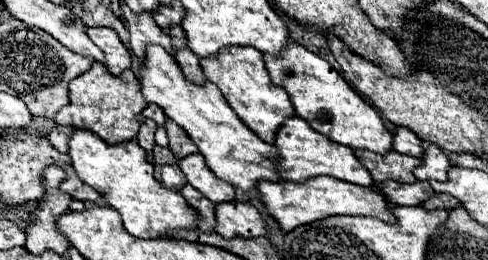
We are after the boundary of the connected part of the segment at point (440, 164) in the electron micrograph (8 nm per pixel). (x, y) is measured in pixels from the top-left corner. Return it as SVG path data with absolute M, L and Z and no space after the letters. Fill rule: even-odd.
M430 144L424 148L422 164L418 168L414 168L412 174L416 176L416 180L430 180L430 178L432 180L446 180L448 168L450 168L450 160L446 158L446 154Z

